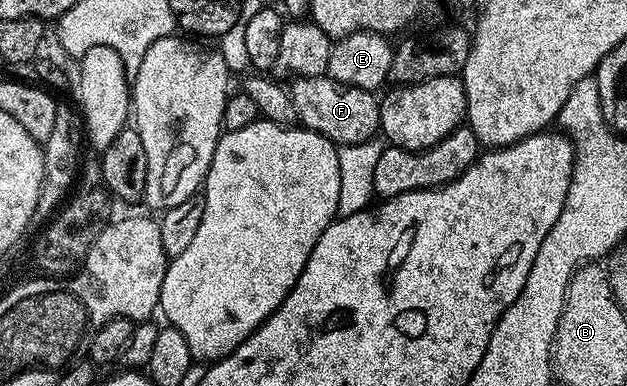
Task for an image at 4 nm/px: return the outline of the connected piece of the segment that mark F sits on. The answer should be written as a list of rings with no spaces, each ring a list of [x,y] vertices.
[[[326,75],[295,77],[290,80],[289,90],[295,118],[308,131],[321,133],[336,145],[348,147],[366,139],[376,138],[379,131],[380,96],[373,91],[346,87]]]

